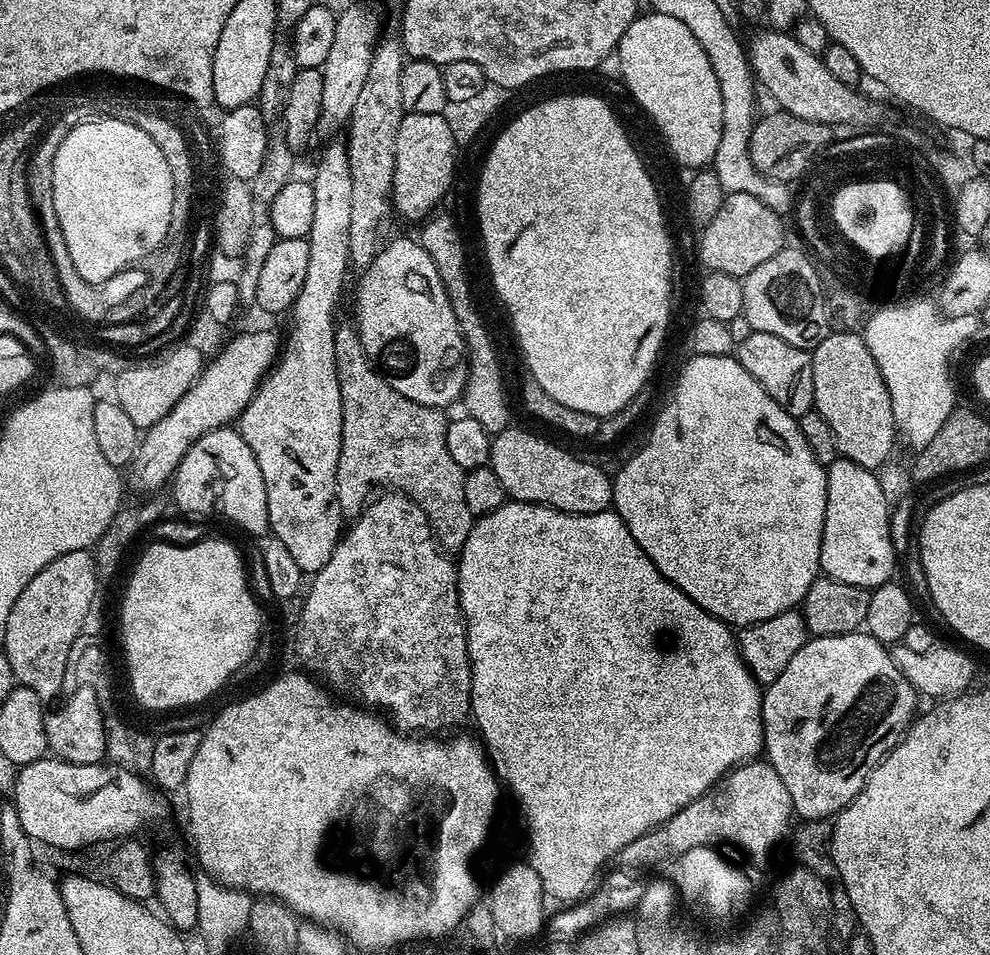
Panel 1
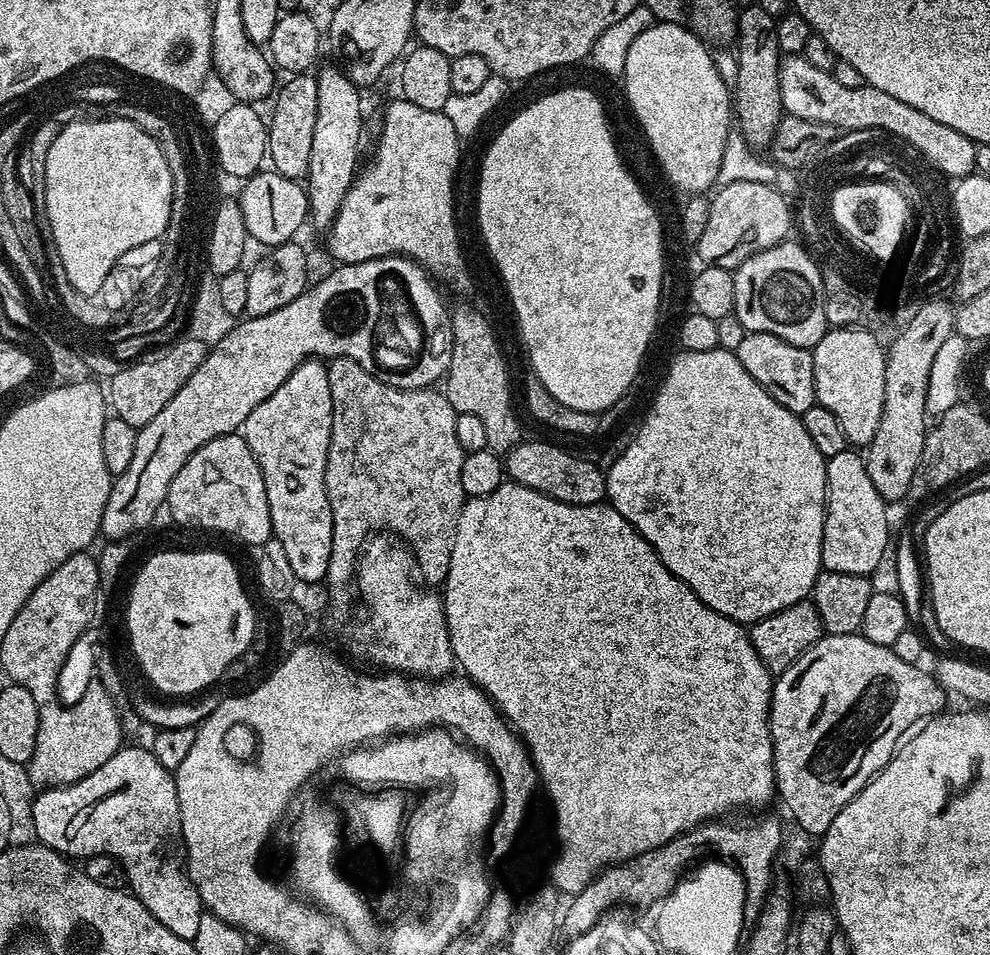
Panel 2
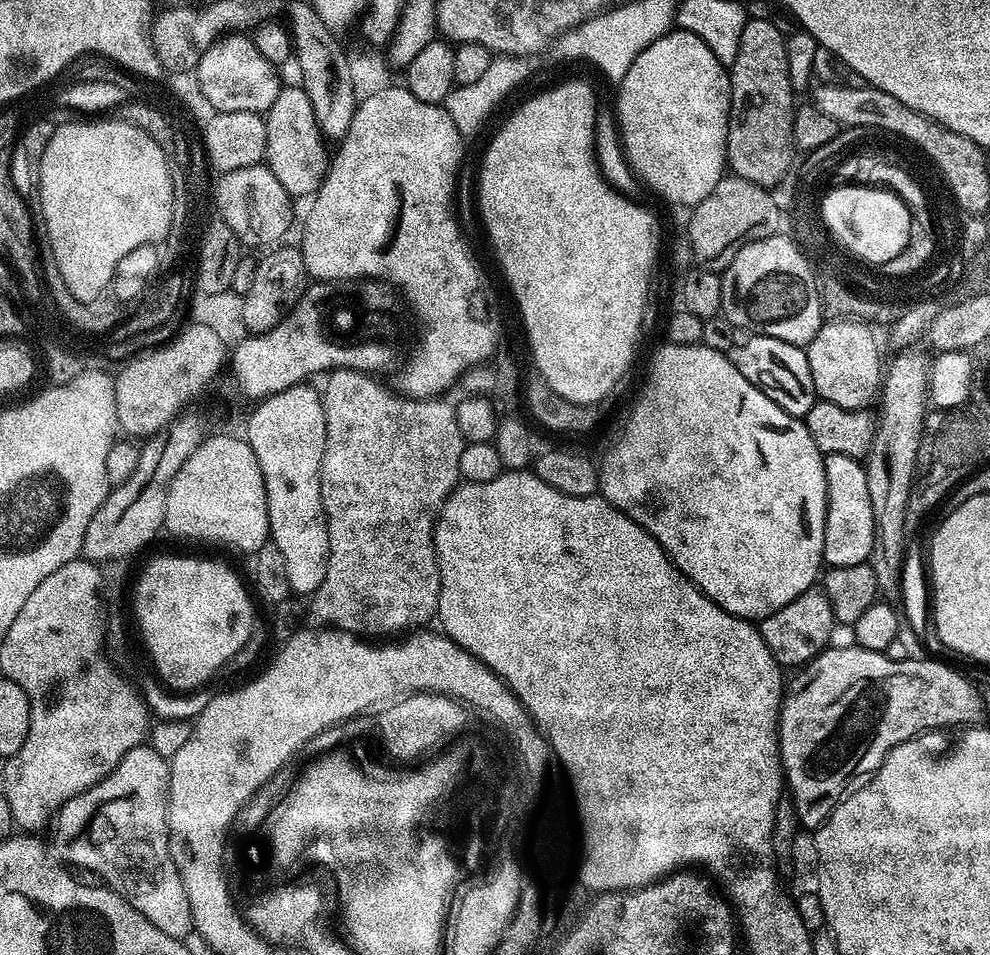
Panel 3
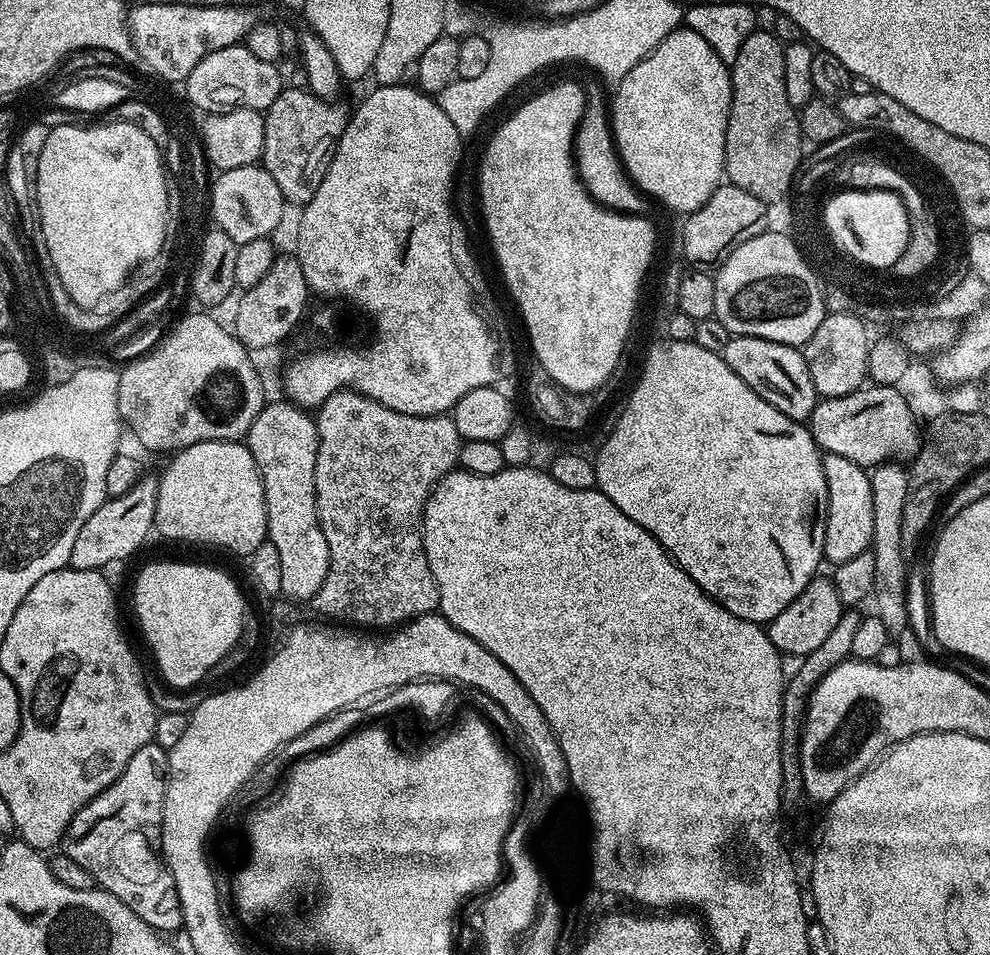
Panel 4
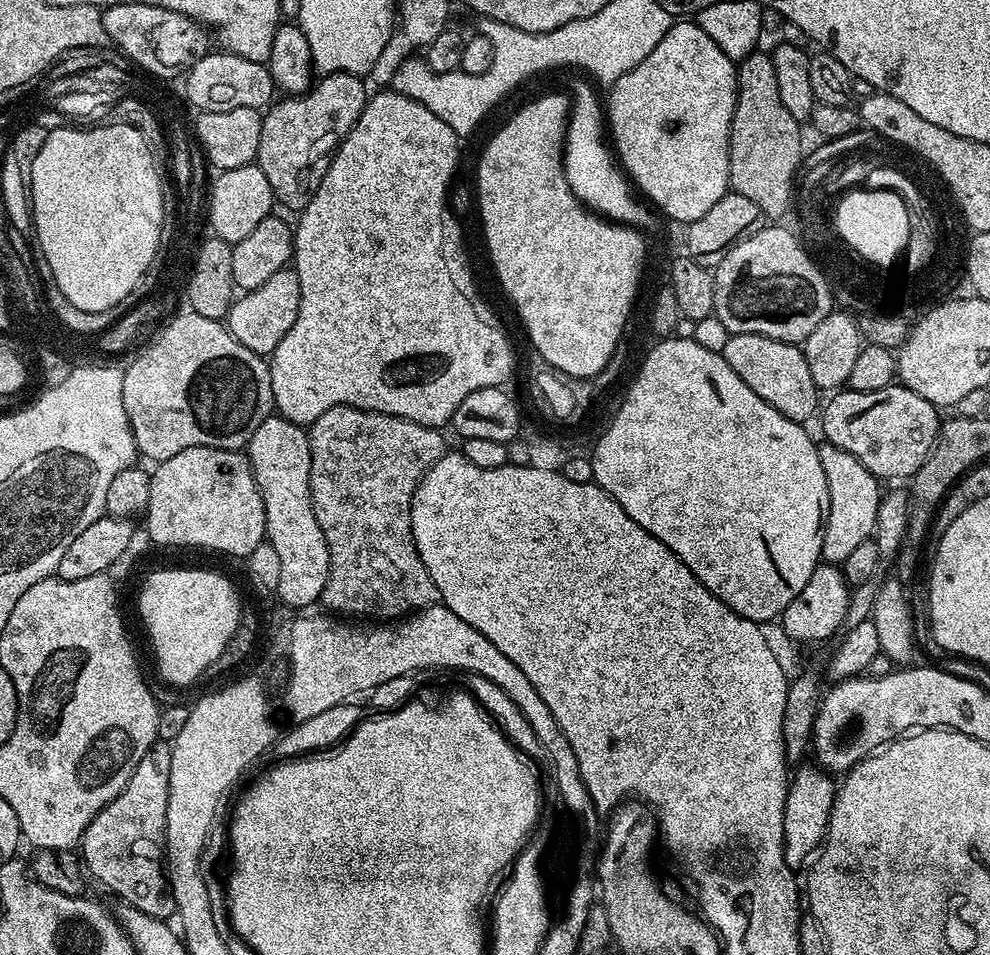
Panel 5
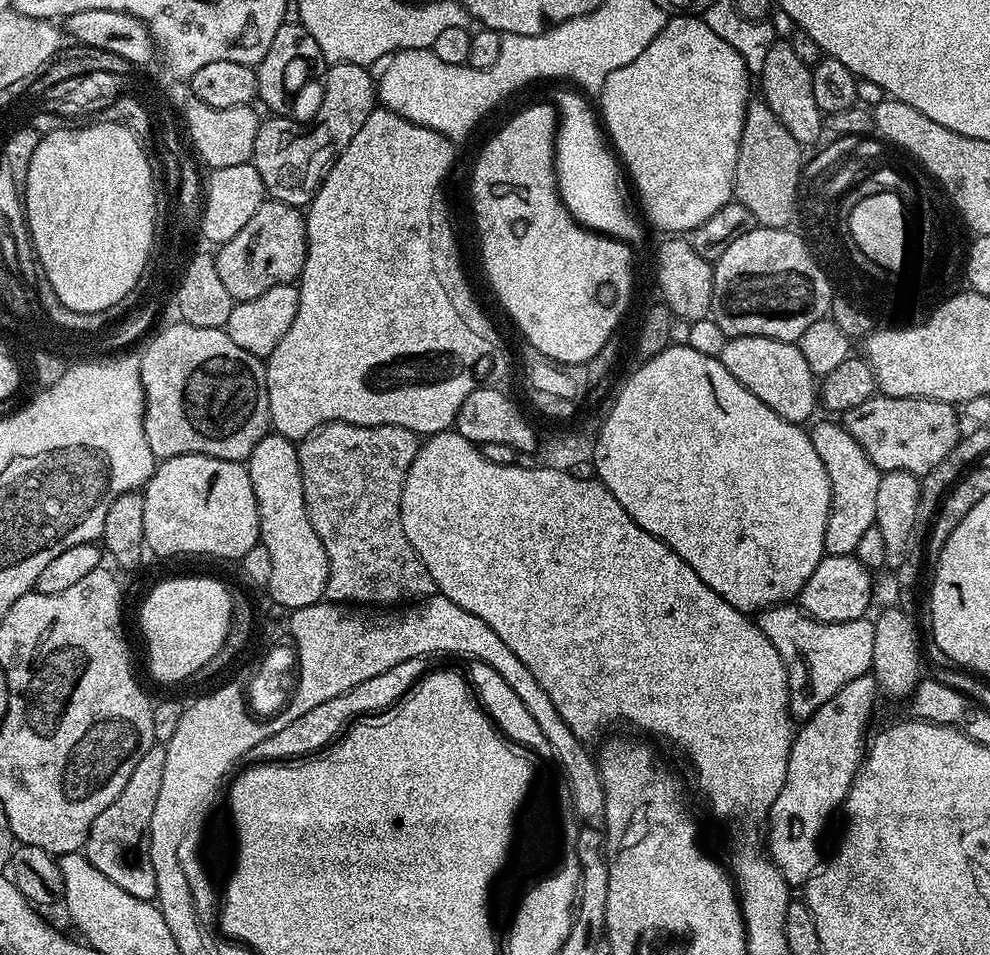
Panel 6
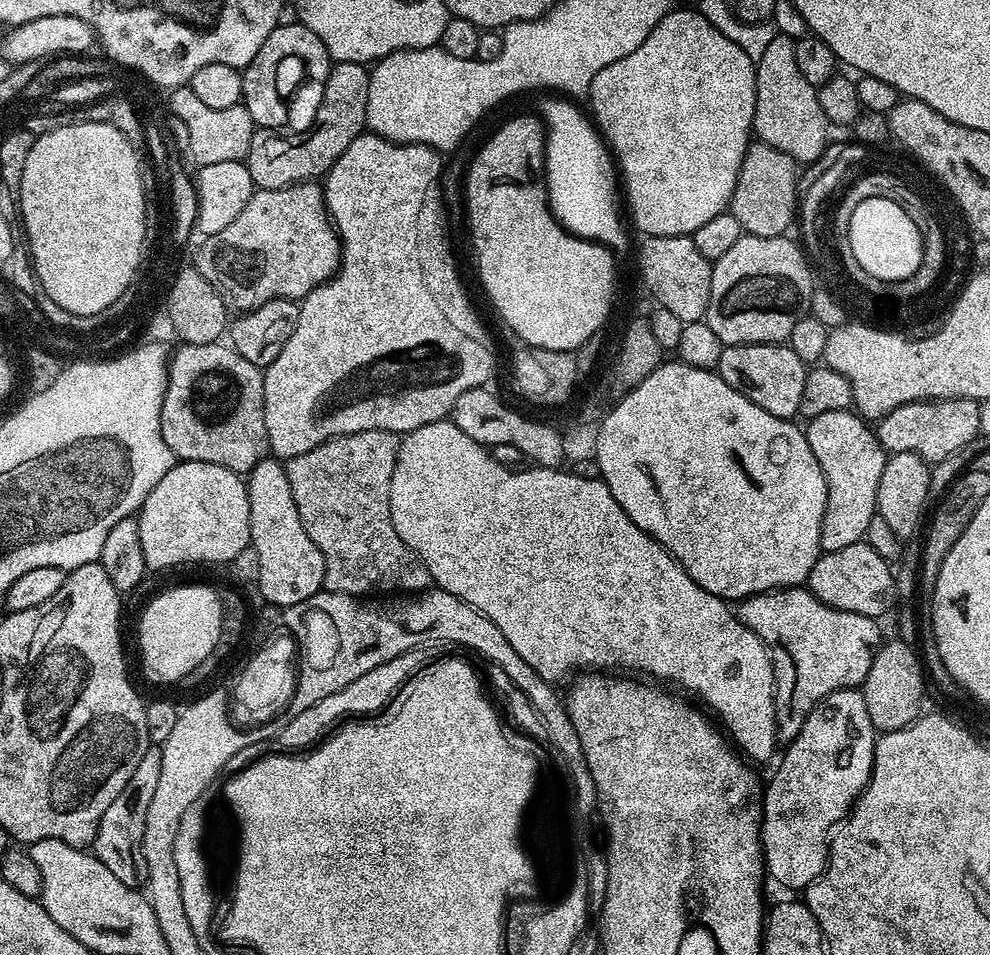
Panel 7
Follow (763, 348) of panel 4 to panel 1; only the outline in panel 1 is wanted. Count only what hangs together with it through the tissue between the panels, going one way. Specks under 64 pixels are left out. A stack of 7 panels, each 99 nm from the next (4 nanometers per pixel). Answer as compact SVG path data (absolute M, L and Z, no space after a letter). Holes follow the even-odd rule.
M752 332L750 338L746 338L735 345L734 355L737 362L786 410L791 416L799 418L802 414L813 411L814 405L814 374L812 373L811 351L794 346L790 342L782 342L778 334L766 334L765 332Z

